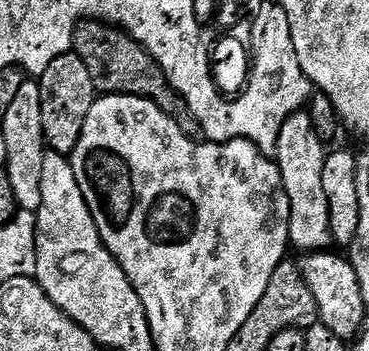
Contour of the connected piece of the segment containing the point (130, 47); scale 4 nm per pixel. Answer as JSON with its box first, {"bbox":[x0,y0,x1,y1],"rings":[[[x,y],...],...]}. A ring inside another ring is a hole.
{"bbox":[73,21,203,143],"rings":[[[82,21],[77,24],[73,34],[73,51],[83,61],[97,59],[97,51],[101,51],[101,59],[117,59],[117,67],[125,67],[125,71],[121,71],[121,79],[125,79],[125,83],[113,83],[113,87],[105,87],[101,95],[126,95],[128,91],[137,91],[135,97],[157,95],[157,99],[161,99],[159,109],[163,109],[163,113],[173,111],[173,119],[181,119],[179,129],[189,131],[189,136],[197,135],[197,143],[201,143],[203,125],[199,125],[199,117],[191,113],[188,101],[169,84],[167,77],[157,79],[157,75],[153,75],[155,60],[149,56],[147,48],[139,45],[139,41],[132,39],[127,32],[114,27],[112,23]]]}

